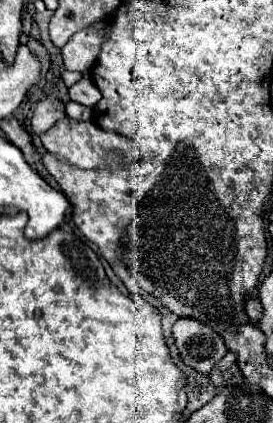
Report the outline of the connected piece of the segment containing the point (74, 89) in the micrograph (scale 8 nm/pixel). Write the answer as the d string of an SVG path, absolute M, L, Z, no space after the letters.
M81 78L77 84L73 84L69 88L69 96L73 102L79 102L89 108L93 108L101 100L101 92L91 78Z

